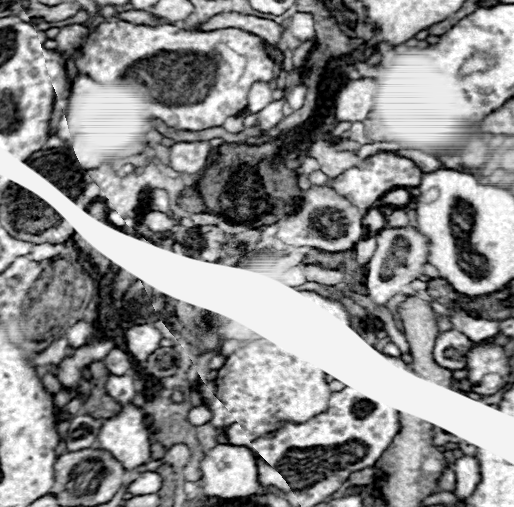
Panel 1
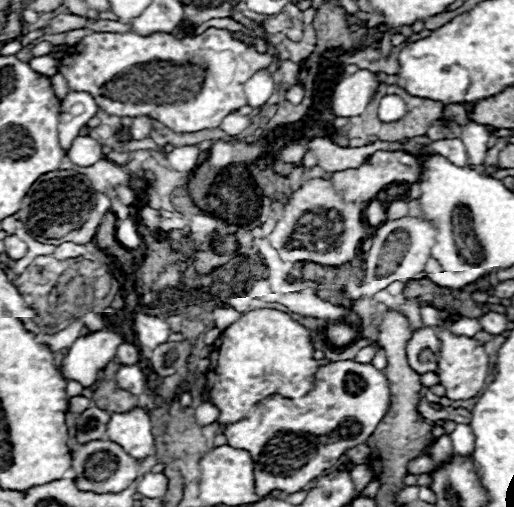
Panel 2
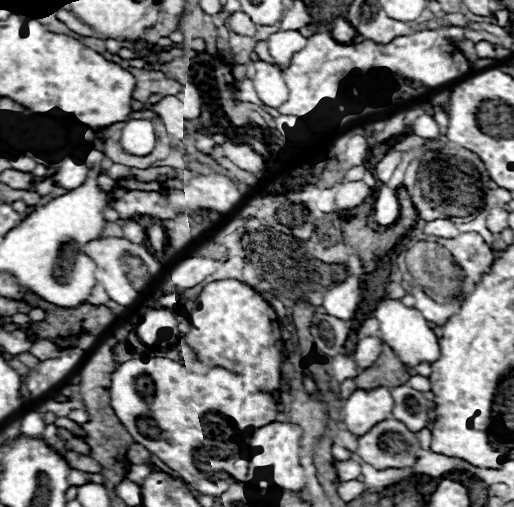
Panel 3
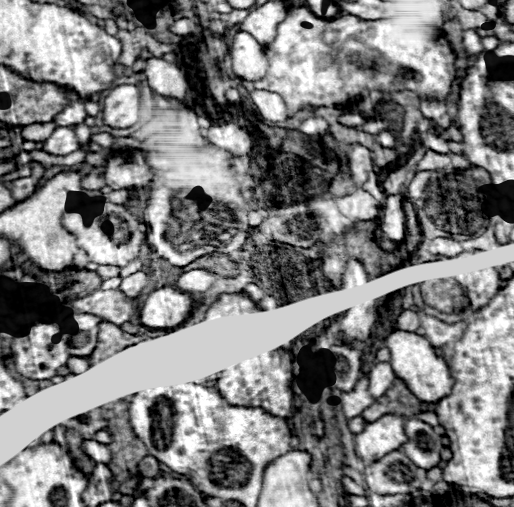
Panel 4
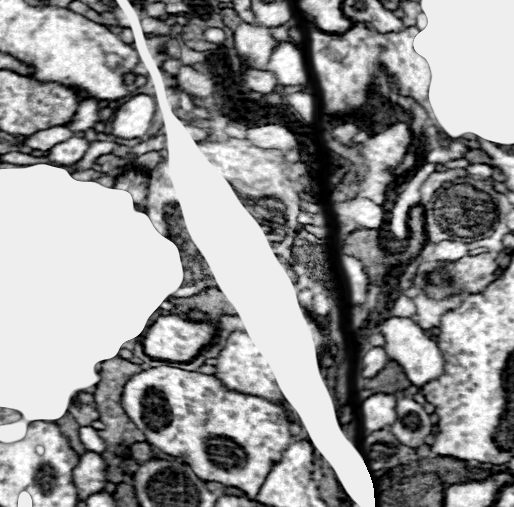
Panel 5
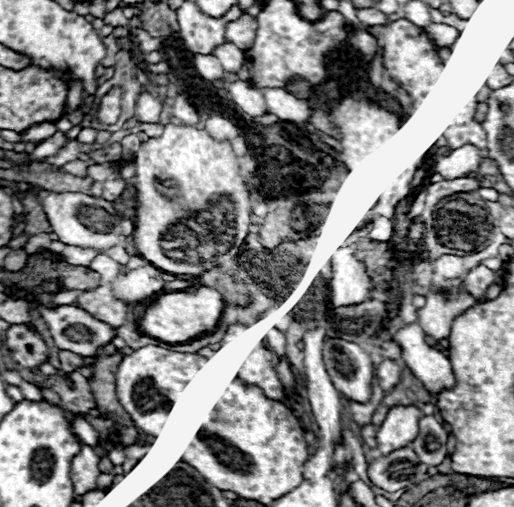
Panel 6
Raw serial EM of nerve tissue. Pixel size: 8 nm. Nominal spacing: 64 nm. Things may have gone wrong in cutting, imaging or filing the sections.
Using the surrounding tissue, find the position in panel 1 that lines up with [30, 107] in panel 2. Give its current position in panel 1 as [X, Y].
[30, 71]

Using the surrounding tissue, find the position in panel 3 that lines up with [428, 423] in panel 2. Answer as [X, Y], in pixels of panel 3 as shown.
[66, 418]

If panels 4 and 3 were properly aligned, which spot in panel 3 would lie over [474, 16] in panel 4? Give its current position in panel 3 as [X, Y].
[486, 27]

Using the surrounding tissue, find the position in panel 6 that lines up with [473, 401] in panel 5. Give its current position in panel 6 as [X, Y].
[489, 419]

